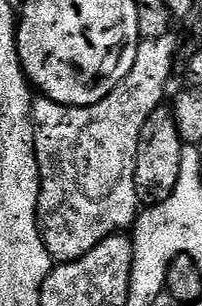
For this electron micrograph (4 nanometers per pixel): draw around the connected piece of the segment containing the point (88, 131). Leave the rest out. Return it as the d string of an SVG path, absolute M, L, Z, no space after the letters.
M176 33L161 36L159 40L143 40L137 49L131 72L99 104L94 106L64 106L44 96L33 100L33 131L35 156L39 164L41 187L37 205L37 227L47 252L54 263L74 262L95 244L107 240L112 234L128 231L137 221L139 203L135 192L135 156L139 152L139 132L147 124L147 116L166 101L165 89L173 74L173 61L177 58Z

